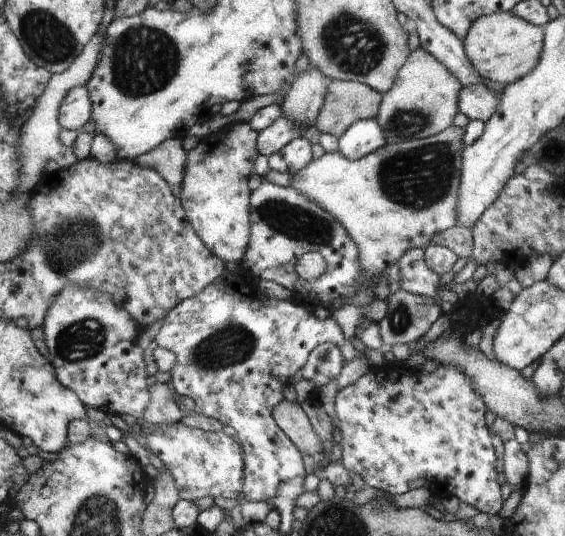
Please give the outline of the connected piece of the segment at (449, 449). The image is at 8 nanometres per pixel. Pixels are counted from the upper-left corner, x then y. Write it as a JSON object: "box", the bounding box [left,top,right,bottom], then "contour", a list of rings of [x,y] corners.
{"box":[334,362,502,516],"contour":[[[386,362],[381,367],[371,367],[358,381],[339,390],[334,403],[338,431],[342,432],[337,455],[344,468],[360,475],[369,487],[390,496],[424,487],[440,499],[456,497],[488,516],[499,514],[502,497],[496,473],[496,457],[484,421],[486,403],[458,366],[440,364],[432,373],[412,375],[402,365]]]}

